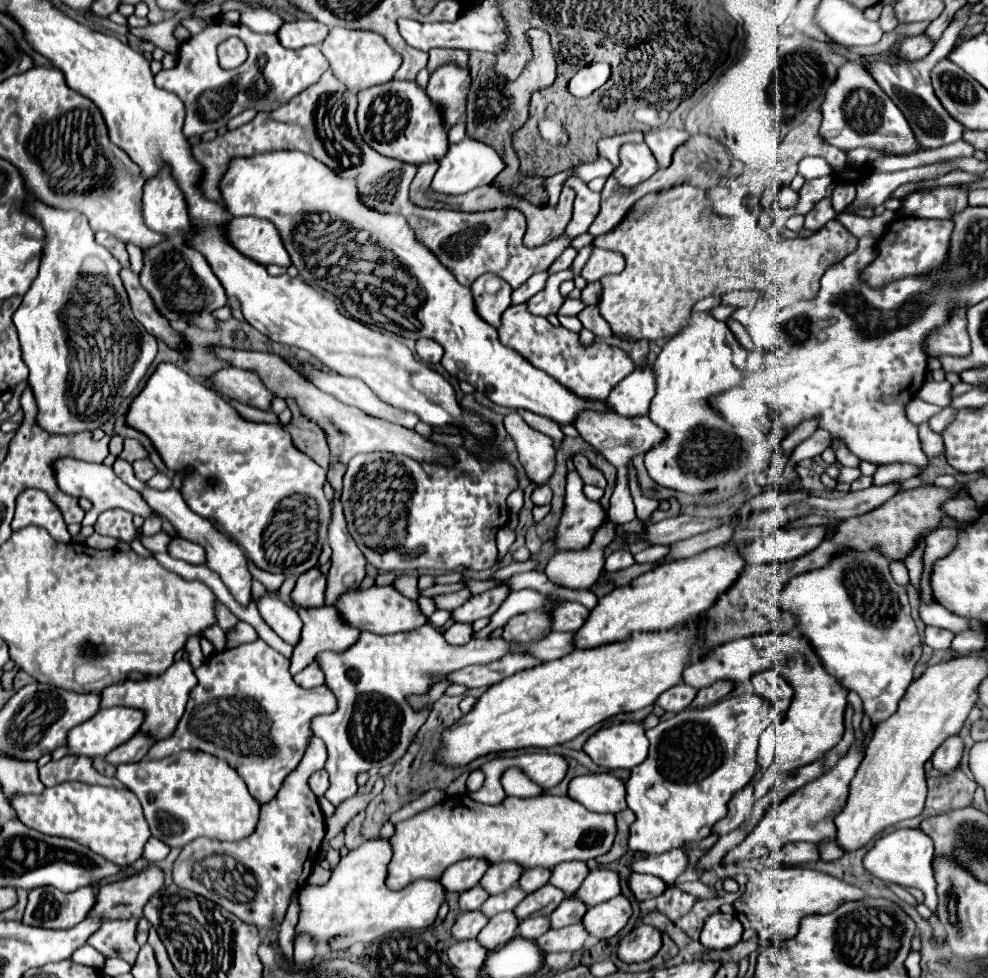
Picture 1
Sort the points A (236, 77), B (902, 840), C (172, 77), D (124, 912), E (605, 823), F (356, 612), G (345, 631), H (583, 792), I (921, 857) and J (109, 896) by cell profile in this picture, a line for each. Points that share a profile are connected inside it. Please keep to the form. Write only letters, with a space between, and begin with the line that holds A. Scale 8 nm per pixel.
A C
B I
D J
E
F
G
H

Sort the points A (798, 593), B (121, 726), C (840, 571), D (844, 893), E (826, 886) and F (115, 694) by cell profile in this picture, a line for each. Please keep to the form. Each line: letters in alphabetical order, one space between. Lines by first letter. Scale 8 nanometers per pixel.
A C
B
D E
F

